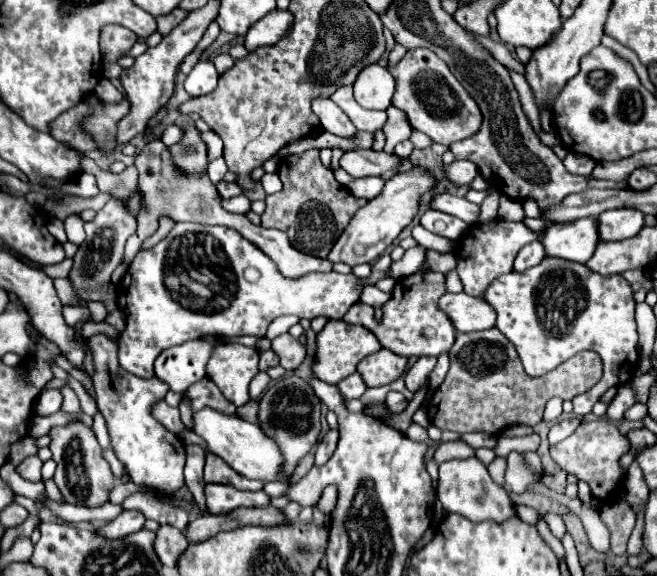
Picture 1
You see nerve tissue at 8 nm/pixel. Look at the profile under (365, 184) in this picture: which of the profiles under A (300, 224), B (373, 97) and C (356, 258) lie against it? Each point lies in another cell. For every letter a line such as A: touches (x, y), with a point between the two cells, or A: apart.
A: touches (353, 195)
B: apart
C: touches (379, 193)

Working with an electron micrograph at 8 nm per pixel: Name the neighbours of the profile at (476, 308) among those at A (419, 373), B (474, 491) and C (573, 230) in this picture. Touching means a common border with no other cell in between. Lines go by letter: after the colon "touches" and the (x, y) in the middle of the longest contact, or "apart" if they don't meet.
A: apart
B: apart
C: apart

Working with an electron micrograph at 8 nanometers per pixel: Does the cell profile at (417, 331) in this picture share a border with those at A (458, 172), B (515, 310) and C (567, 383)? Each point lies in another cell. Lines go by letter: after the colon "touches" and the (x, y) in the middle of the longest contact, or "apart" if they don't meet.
A: apart
B: apart
C: touches (454, 342)

